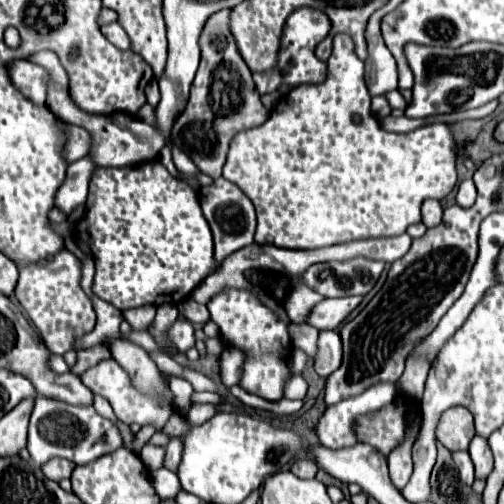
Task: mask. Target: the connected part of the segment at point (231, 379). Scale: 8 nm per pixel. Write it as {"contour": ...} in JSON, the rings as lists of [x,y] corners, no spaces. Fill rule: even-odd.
{"contour":[[[226,348],[222,352],[222,356],[220,356],[220,380],[226,388],[238,384],[240,372],[242,372],[242,362],[244,362],[244,356],[238,354],[238,350]]]}

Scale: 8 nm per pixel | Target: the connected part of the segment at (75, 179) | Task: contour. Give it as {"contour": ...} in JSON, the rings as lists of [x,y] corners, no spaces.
{"contour":[[[84,156],[78,162],[72,162],[68,166],[66,180],[64,180],[64,184],[60,186],[60,190],[56,194],[56,206],[60,210],[70,214],[70,210],[74,210],[76,206],[86,202],[88,182],[90,182],[96,168],[98,166],[92,162],[92,156]]]}

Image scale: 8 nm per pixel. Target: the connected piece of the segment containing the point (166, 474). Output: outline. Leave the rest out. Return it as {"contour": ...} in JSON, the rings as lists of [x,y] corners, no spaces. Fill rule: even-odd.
{"contour":[[[158,468],[152,472],[152,484],[158,496],[162,498],[176,498],[178,492],[182,492],[182,484],[178,480],[176,472],[170,472],[168,468]]]}

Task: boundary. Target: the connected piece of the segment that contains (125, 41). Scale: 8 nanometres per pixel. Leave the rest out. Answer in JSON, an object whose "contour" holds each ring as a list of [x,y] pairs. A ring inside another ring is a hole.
{"contour":[[[118,22],[102,26],[102,34],[121,50],[130,50],[130,38]]]}

